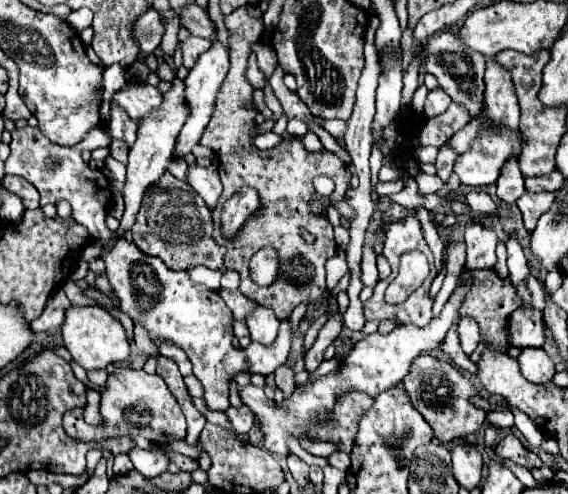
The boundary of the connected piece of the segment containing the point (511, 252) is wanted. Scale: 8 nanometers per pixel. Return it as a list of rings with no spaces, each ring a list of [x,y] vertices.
[[[508,237],[506,239],[506,251],[508,251],[508,269],[510,269],[510,279],[512,279],[512,283],[516,285],[516,289],[518,289],[518,295],[522,297],[522,301],[524,303],[530,303],[530,293],[528,293],[528,289],[524,287],[524,277],[530,273],[528,271],[528,261],[526,261],[526,257],[524,257],[524,251],[522,251],[522,245],[514,239],[514,237]]]

